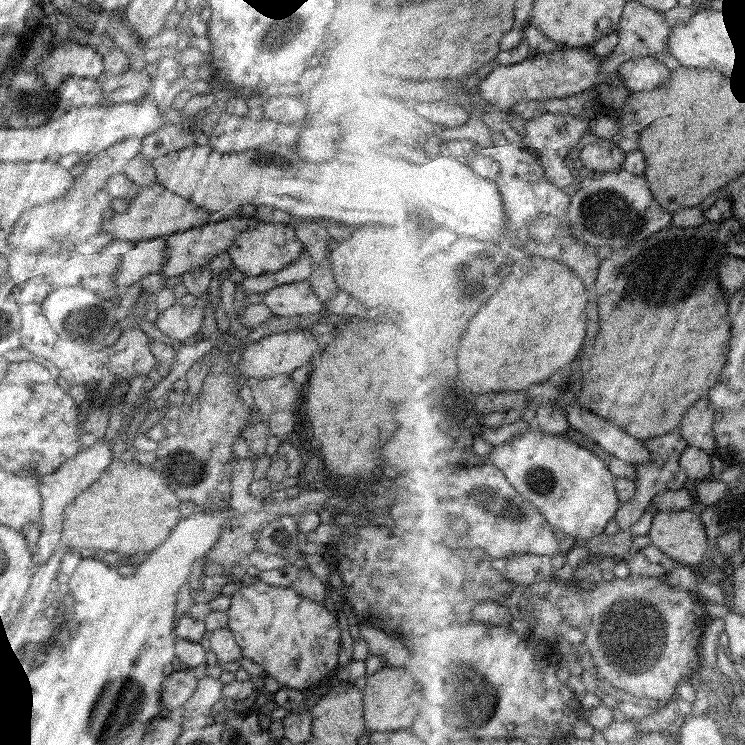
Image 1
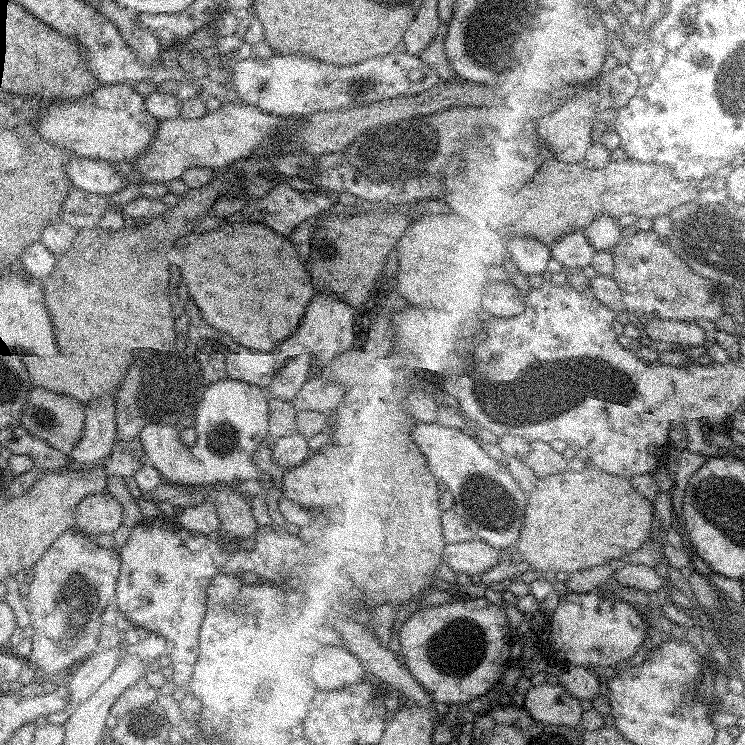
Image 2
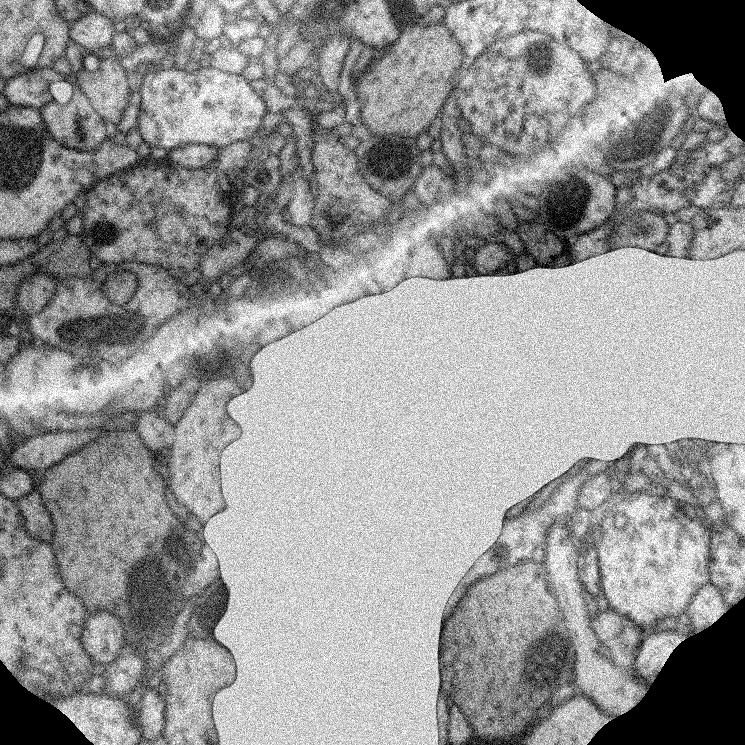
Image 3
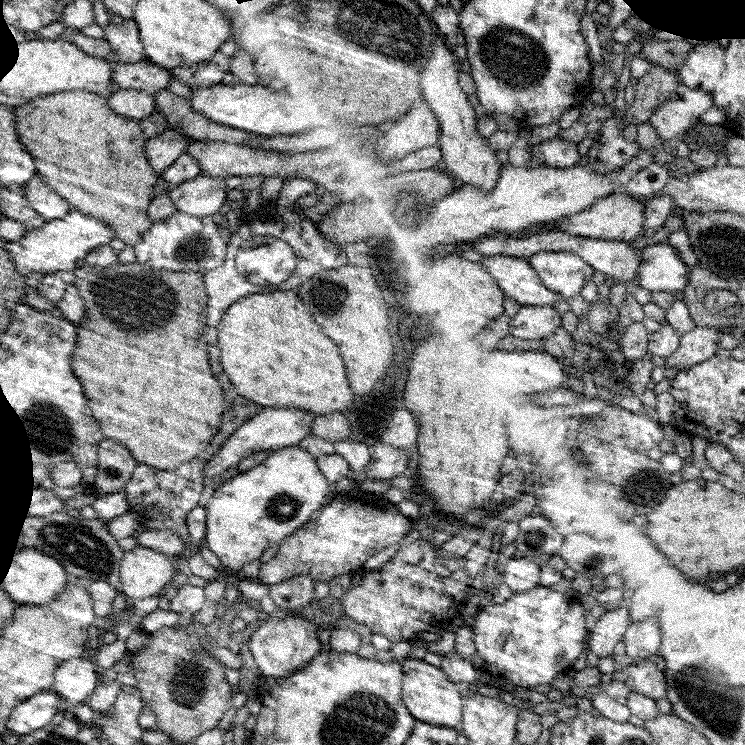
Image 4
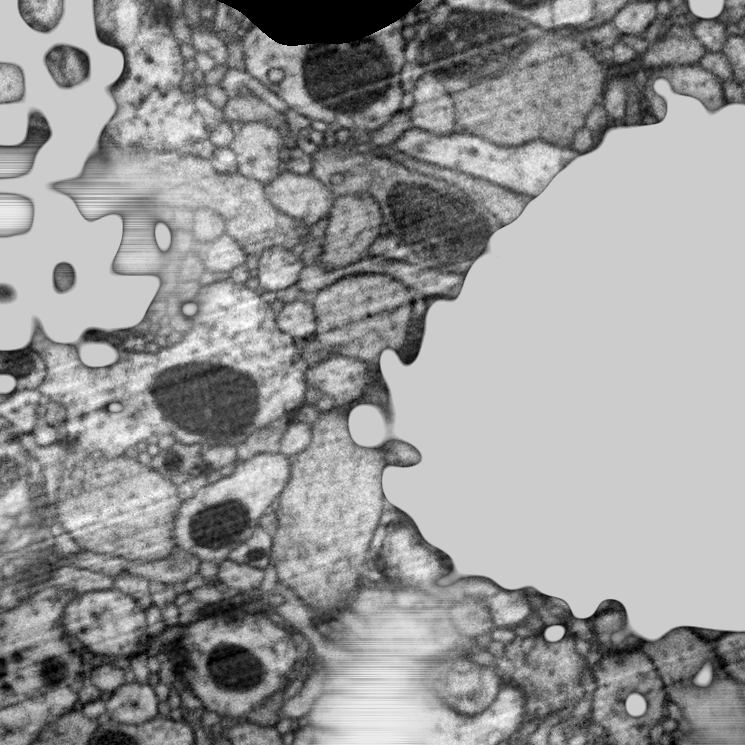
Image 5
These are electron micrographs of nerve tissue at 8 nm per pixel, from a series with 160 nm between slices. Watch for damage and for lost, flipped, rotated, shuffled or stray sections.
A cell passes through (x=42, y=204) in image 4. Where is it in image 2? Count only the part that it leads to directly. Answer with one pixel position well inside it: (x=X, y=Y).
(x=97, y=178)

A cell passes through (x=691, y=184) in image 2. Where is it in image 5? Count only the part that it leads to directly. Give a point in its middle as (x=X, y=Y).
(x=169, y=180)

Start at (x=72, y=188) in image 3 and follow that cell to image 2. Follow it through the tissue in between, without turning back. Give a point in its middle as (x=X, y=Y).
(x=255, y=666)

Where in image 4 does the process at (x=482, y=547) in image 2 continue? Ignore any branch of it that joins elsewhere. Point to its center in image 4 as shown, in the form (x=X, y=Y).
(x=520, y=574)

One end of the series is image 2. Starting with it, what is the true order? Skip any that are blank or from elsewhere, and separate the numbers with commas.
2, 5, 4, 1, 3

